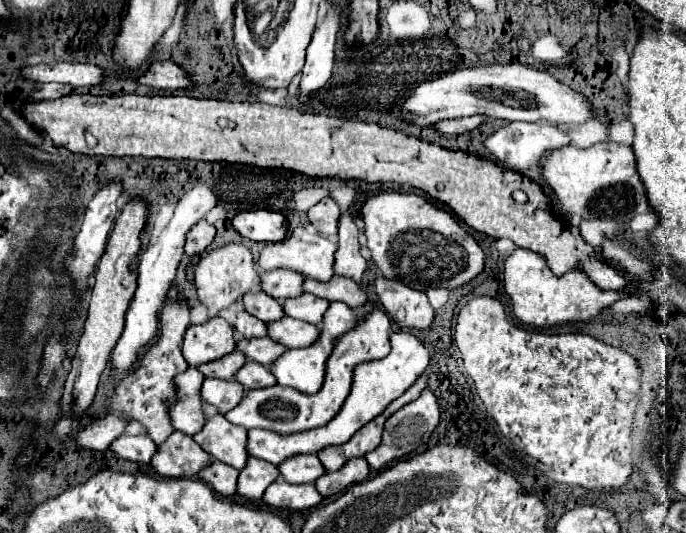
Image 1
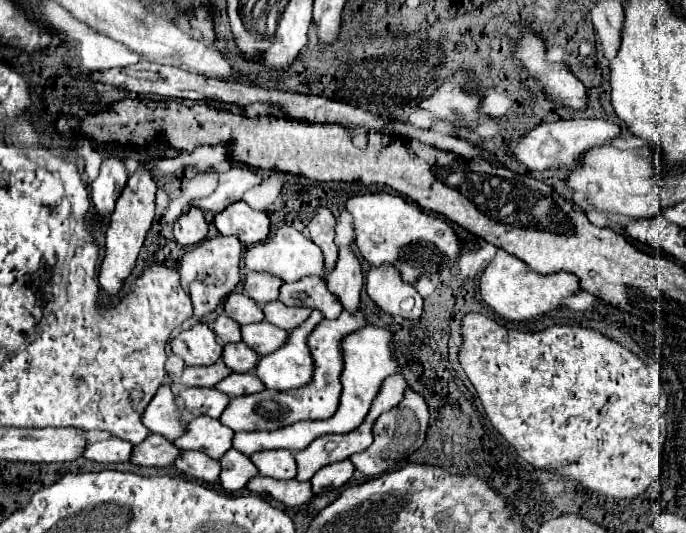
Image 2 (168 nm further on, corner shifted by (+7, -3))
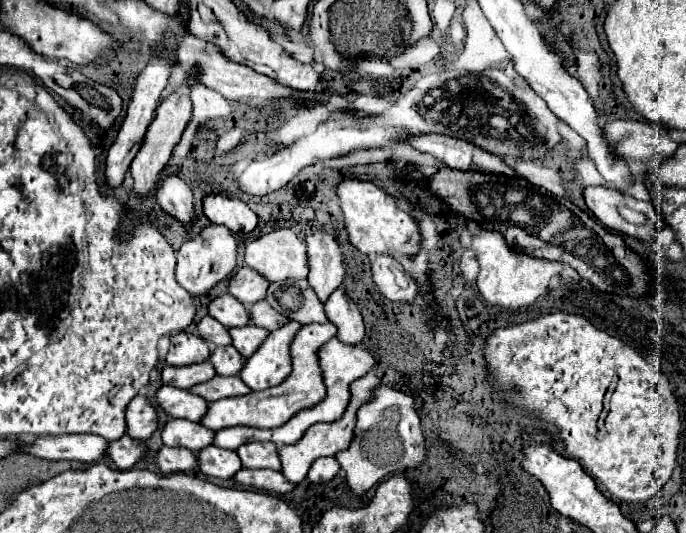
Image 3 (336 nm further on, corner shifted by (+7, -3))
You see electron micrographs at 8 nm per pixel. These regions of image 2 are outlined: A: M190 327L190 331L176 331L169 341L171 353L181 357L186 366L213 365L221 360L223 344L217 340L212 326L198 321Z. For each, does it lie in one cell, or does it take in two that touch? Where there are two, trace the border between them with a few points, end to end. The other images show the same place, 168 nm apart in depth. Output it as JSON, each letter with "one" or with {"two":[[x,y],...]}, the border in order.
{"A":"one"}

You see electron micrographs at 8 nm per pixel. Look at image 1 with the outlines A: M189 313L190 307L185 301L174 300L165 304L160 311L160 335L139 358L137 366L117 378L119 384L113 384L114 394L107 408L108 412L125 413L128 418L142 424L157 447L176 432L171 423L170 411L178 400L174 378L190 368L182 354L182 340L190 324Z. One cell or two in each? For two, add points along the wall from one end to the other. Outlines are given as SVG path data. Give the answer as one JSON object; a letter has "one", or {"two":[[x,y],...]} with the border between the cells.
{"A":"one"}

